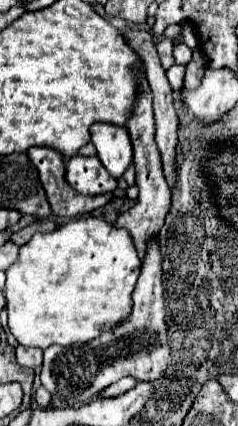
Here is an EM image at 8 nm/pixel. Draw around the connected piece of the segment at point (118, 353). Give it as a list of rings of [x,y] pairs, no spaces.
[[[154,235],[154,239],[150,239],[146,247],[142,273],[132,293],[132,301],[132,313],[116,327],[104,331],[100,337],[72,347],[50,345],[44,351],[40,381],[52,393],[50,407],[72,407],[74,403],[88,403],[102,389],[122,377],[134,377],[136,381],[154,381],[166,373],[166,367],[170,367],[170,343],[164,311],[162,251],[158,235]]]

